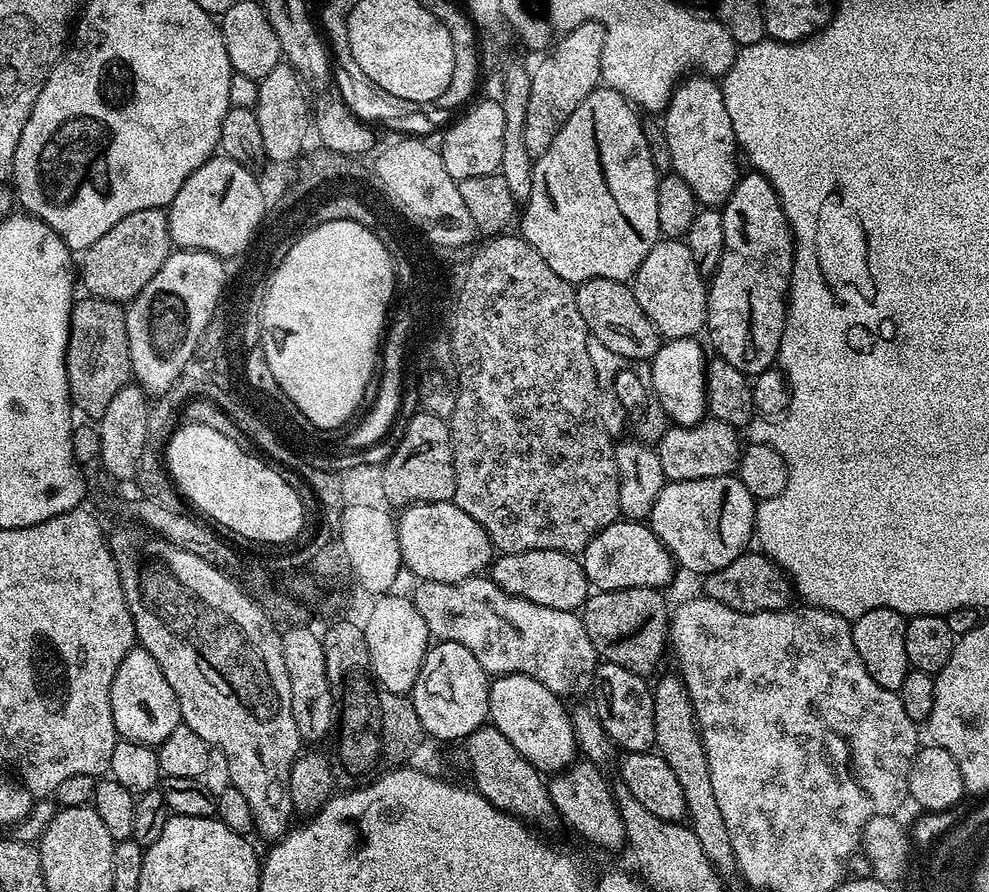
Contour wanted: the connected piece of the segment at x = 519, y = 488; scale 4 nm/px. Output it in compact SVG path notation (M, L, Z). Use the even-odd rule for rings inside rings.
M504 234L495 244L489 244L488 248L476 258L476 263L469 272L467 284L464 286L464 292L460 299L460 311L456 323L456 356L459 356L460 362L460 401L456 408L455 427L452 429L452 453L454 454L454 474L456 475L456 495L454 503L460 507L463 512L470 514L470 518L474 518L474 522L478 522L486 530L486 534L492 540L493 549L497 553L511 553L532 550L556 550L571 554L583 553L584 548L597 534L606 526L615 524L620 516L620 503L618 502L618 490L620 489L620 471L616 465L616 449L614 447L613 437L609 436L608 431L602 426L600 421L600 405L598 403L598 393L596 390L596 375L594 374L594 365L590 363L590 354L586 354L586 342L588 341L588 327L586 322L582 322L582 314L578 311L578 302L576 301L576 290L567 280L563 280L558 274L554 274L554 270L550 270L550 266L546 266L546 262L542 258L542 254L538 254L538 250L534 250L534 246L530 246L519 234Z

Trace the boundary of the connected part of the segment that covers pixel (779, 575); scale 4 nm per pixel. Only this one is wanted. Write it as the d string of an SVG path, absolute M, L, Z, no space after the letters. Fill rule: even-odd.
M756 550L745 551L743 556L734 558L730 566L707 573L703 580L703 595L707 599L739 612L778 612L787 609L791 605L788 603L794 600L792 581L774 561Z

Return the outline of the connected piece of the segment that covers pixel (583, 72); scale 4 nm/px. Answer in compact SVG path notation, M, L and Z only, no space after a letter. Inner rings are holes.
M588 20L584 24L575 25L559 39L551 45L547 53L549 56L530 72L532 81L530 100L526 105L524 148L532 158L542 155L547 150L560 127L566 122L566 118L570 118L570 114L578 110L582 98L586 98L601 83L600 54L604 28L595 24L593 20Z

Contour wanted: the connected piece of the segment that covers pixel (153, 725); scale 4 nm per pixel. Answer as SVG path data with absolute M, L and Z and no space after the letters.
M137 646L126 654L122 666L118 666L110 694L117 737L139 744L159 746L166 738L170 738L170 730L174 730L182 722L174 690L170 682L166 682L161 661L155 660L156 658L153 653Z

